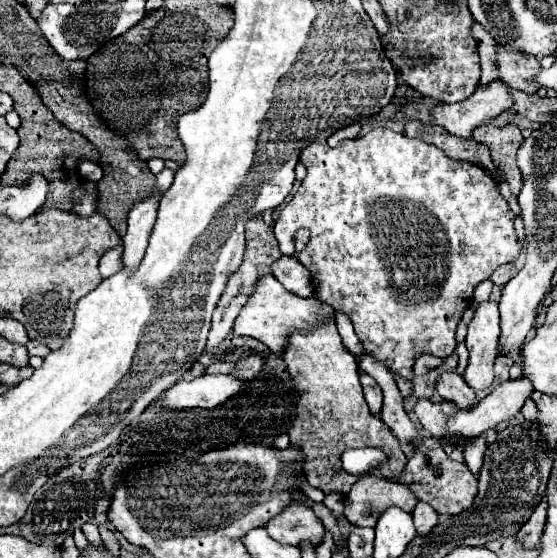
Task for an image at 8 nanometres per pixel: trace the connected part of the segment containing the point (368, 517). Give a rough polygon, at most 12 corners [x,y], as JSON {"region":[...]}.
{"region":[[364,476],[344,500],[354,526],[376,526],[388,506],[412,514],[418,498],[386,478]]}

